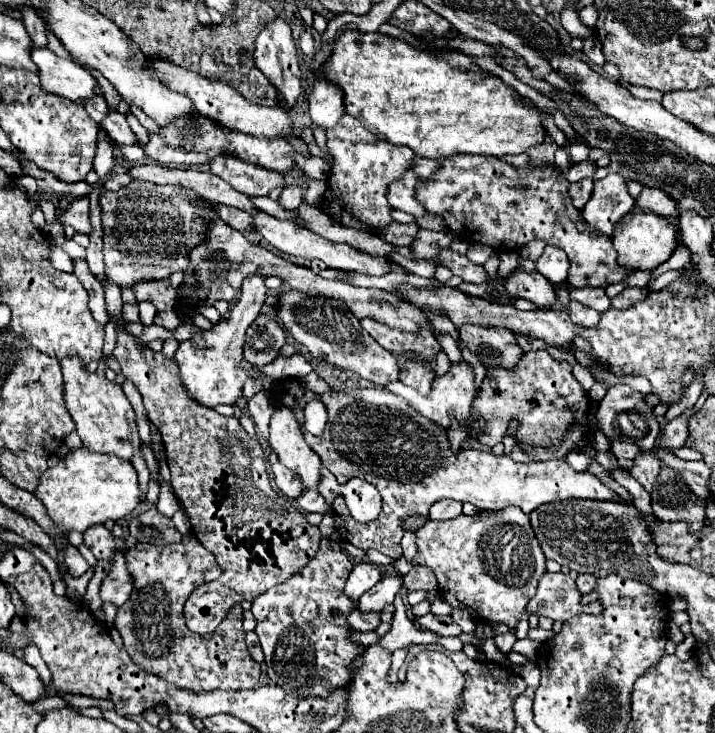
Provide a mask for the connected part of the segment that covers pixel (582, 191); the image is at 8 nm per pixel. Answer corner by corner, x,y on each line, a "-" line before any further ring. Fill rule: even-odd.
581,179
581,181
573,183
569,187
569,195
573,199
573,205
577,209
583,209
585,203
589,201
589,197
591,197
591,191
593,191
593,181
591,179

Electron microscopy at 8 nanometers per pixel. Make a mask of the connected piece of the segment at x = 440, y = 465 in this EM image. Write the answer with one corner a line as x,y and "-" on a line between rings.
291,379
291,381
281,381
281,393
279,387
273,391
275,399
279,403
285,403
287,407
291,407
291,411
295,413
297,421
303,425
303,407
313,401
319,399
327,411
329,411
329,421
327,427
323,431
323,435
315,437
307,431
303,431
307,445
321,457
321,463
337,477
337,481
343,485
347,483
351,477
361,477
365,481
369,481
371,485
377,487
377,491
383,497
383,513
381,517
377,517
373,523
359,523
351,517
351,513
345,507
343,497
335,497
331,509
333,509
333,519
335,519
335,529
339,531
339,535
353,543
355,547
361,549
377,549
385,555
389,555
391,559
399,559
403,555
401,551
401,537
405,533
405,519
411,515
429,515
429,509
435,501
443,499
443,497
457,497
457,501
469,501
479,509
485,511
499,511
505,507
521,507
523,513
531,513
537,507
545,505
545,503
553,503
553,501
563,501
563,499
595,499
595,501
621,501
621,497
609,489
599,477
595,477
589,471
575,471
571,469
565,461
553,459
553,461
543,461
543,463
515,463
511,457
507,455
493,455
491,451
481,451
481,449
461,449
459,453
451,451
451,443
447,439
447,429
439,427
437,423
433,423
431,419
423,417
419,411
415,411
403,397
397,397
393,393
389,393
383,387
373,387
373,389
355,389
347,395
343,393
325,393
325,395
315,395
309,393
301,387
299,381

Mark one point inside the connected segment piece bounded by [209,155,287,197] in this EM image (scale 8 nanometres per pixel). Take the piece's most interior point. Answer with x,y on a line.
252,181

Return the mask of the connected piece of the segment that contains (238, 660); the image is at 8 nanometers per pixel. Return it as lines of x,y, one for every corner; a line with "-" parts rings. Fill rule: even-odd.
183,537
173,545
137,543
127,551
127,569
133,575
135,591
115,617
115,629
121,633
127,653
139,667
191,691
213,689
255,689
261,665
253,661
245,645
243,609
235,605
213,635
197,635
187,629
183,605
195,585
219,577
215,557
195,539

